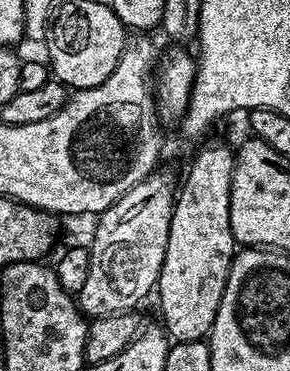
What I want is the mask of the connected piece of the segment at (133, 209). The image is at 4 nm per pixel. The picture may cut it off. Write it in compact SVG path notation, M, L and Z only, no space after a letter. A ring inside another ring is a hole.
M154 174L143 182L131 186L123 198L119 198L108 210L96 217L97 229L93 232L93 244L88 245L89 269L87 282L79 294L79 307L86 317L114 316L120 312L133 312L136 304L148 292L157 287L157 279L167 254L167 238L171 226L171 214L175 203L175 184L165 176Z

